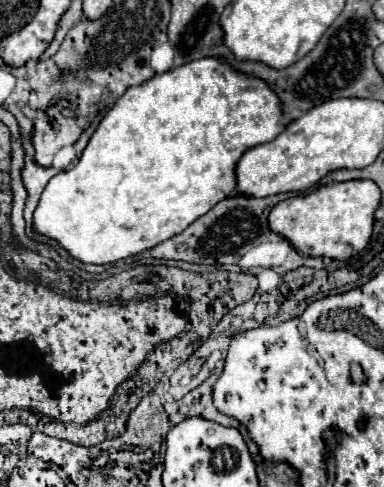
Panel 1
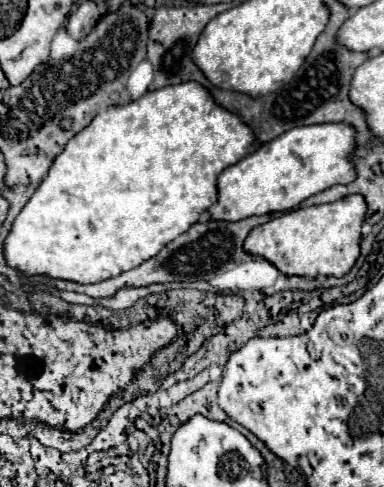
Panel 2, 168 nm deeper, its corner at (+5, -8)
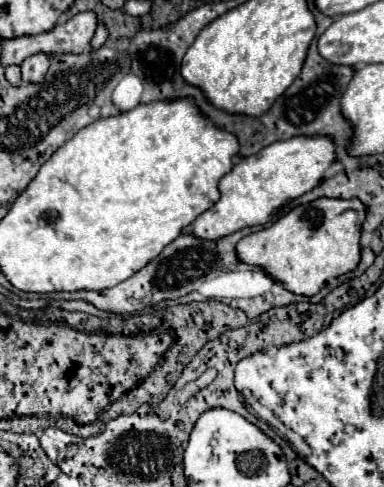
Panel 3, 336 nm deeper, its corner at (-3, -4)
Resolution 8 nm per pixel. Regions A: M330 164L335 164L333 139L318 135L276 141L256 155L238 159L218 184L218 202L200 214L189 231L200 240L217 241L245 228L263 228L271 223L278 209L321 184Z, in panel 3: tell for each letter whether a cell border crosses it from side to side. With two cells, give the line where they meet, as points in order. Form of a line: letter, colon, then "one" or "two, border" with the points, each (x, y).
A: one

